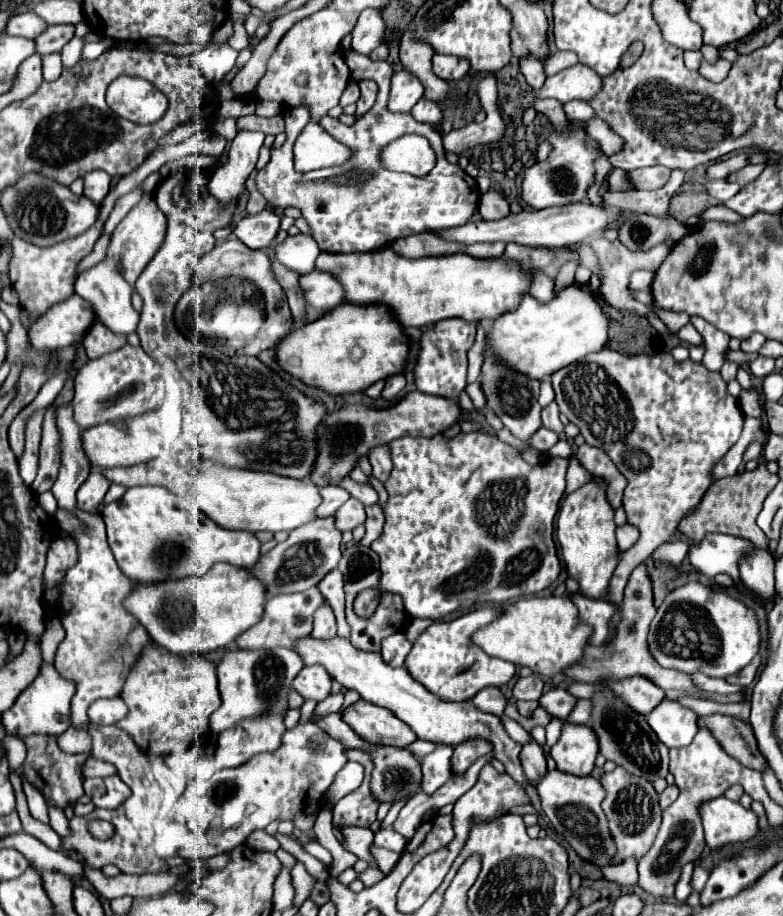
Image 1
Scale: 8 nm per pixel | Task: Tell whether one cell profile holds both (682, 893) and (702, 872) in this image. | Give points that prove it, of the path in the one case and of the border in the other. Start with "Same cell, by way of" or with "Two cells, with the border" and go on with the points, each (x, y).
Two cells, with the border (694, 891), (691, 882), (695, 866), (697, 864)

